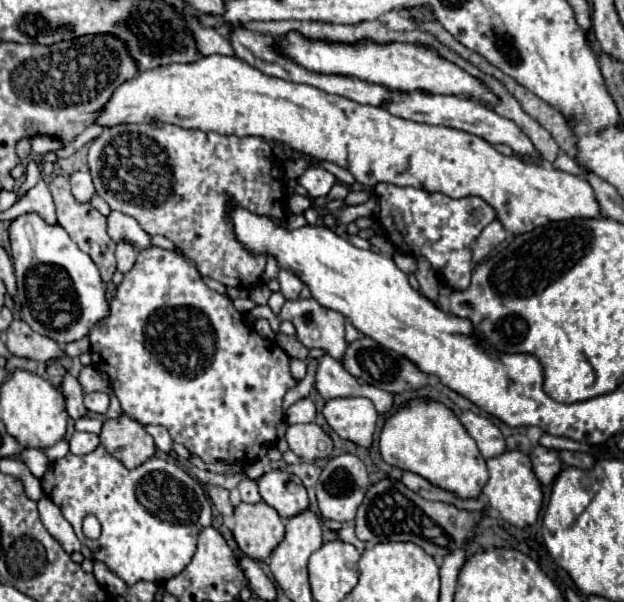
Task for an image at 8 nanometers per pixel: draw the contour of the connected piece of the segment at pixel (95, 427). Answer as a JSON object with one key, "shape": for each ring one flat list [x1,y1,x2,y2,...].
{"shape":[[78,418,74,426,76,426,76,430,84,430,84,432,92,432,92,434,100,434,100,430,102,430,102,422,94,420,94,418]]}

